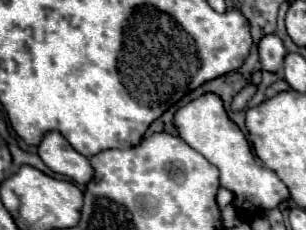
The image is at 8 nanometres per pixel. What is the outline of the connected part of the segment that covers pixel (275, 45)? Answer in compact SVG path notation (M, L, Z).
M271 34L265 36L259 42L259 56L261 56L261 66L267 72L279 72L283 68L283 58L285 58L285 48L279 36Z

